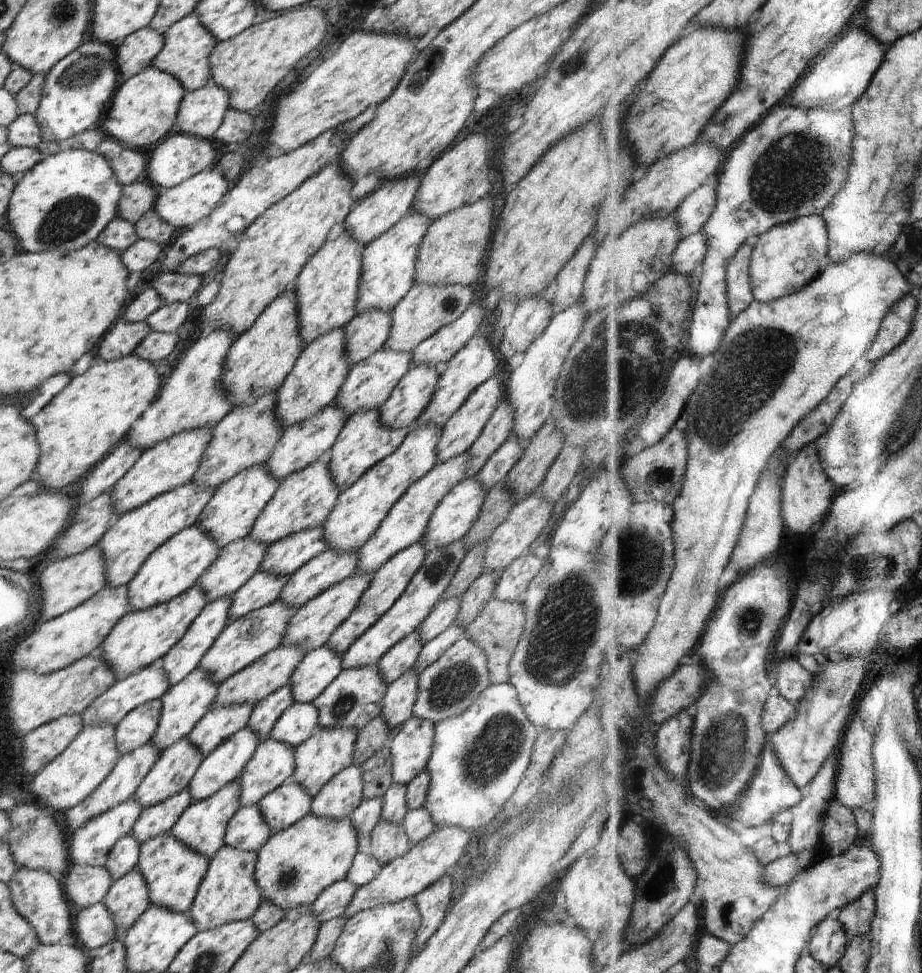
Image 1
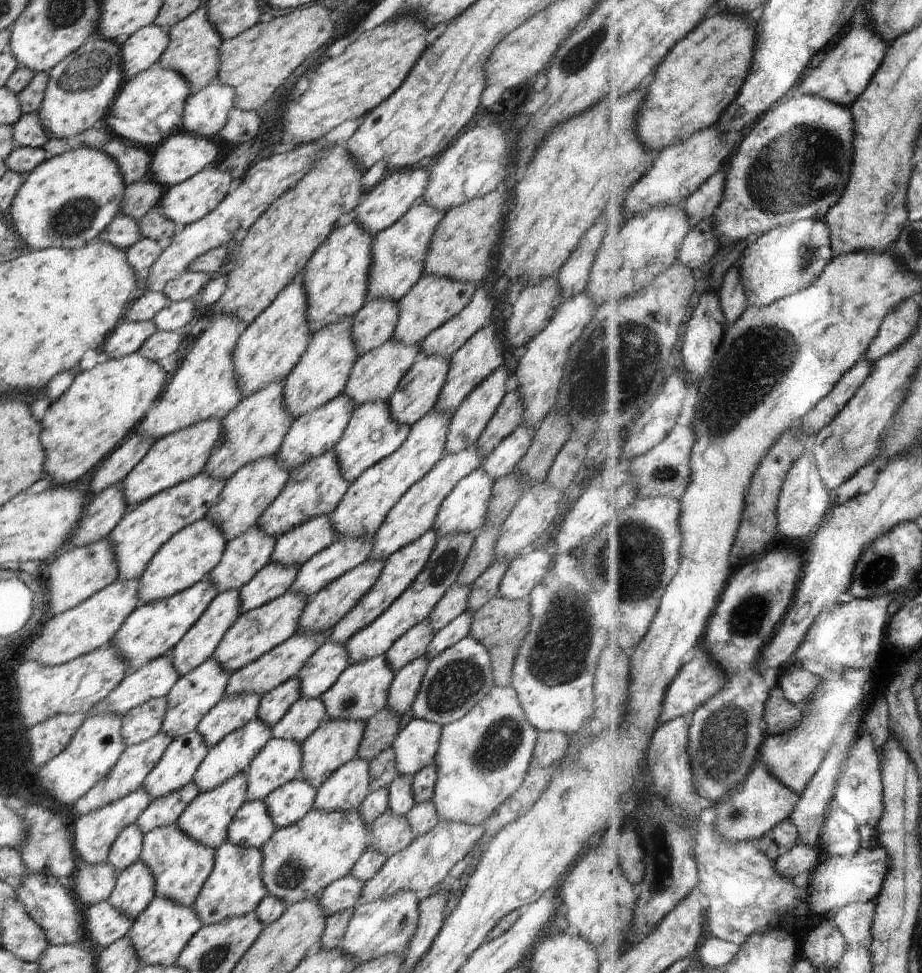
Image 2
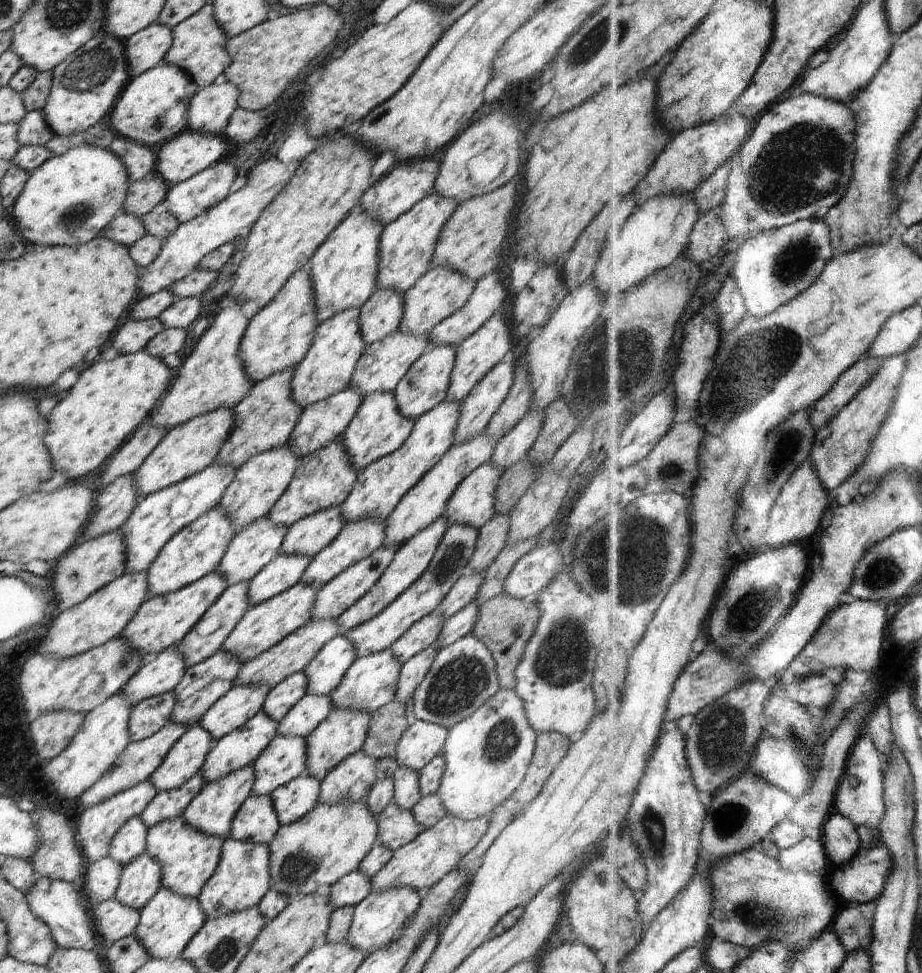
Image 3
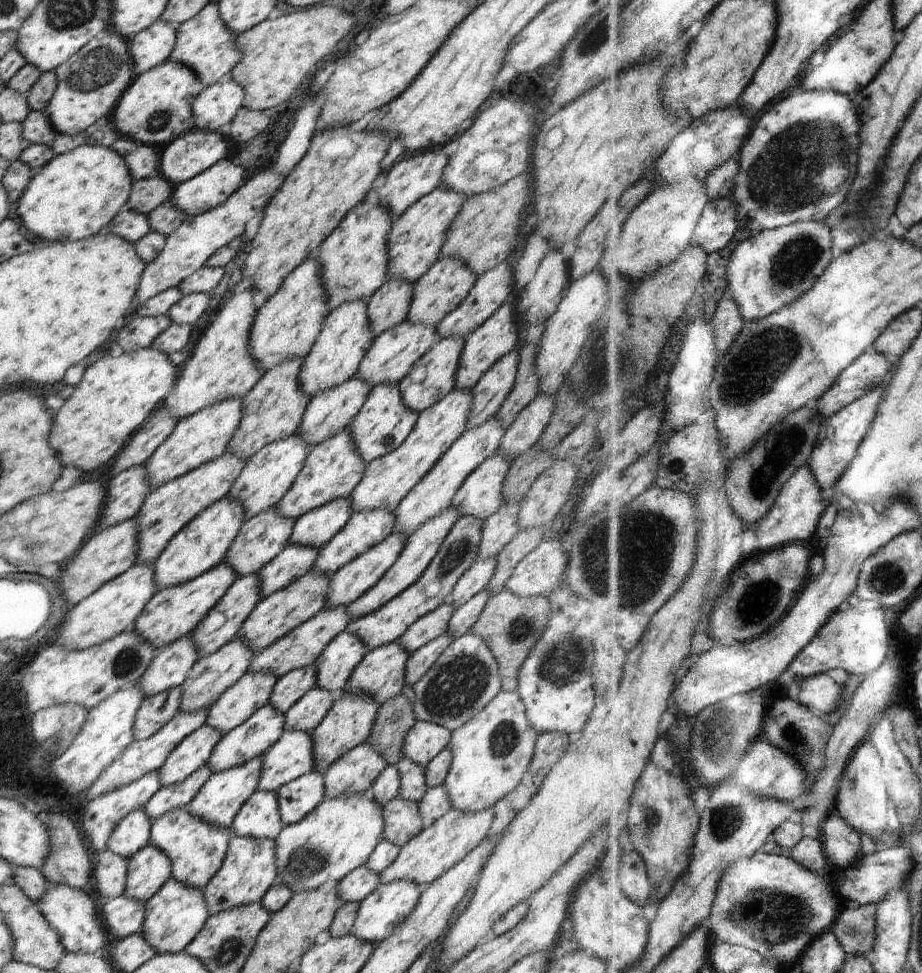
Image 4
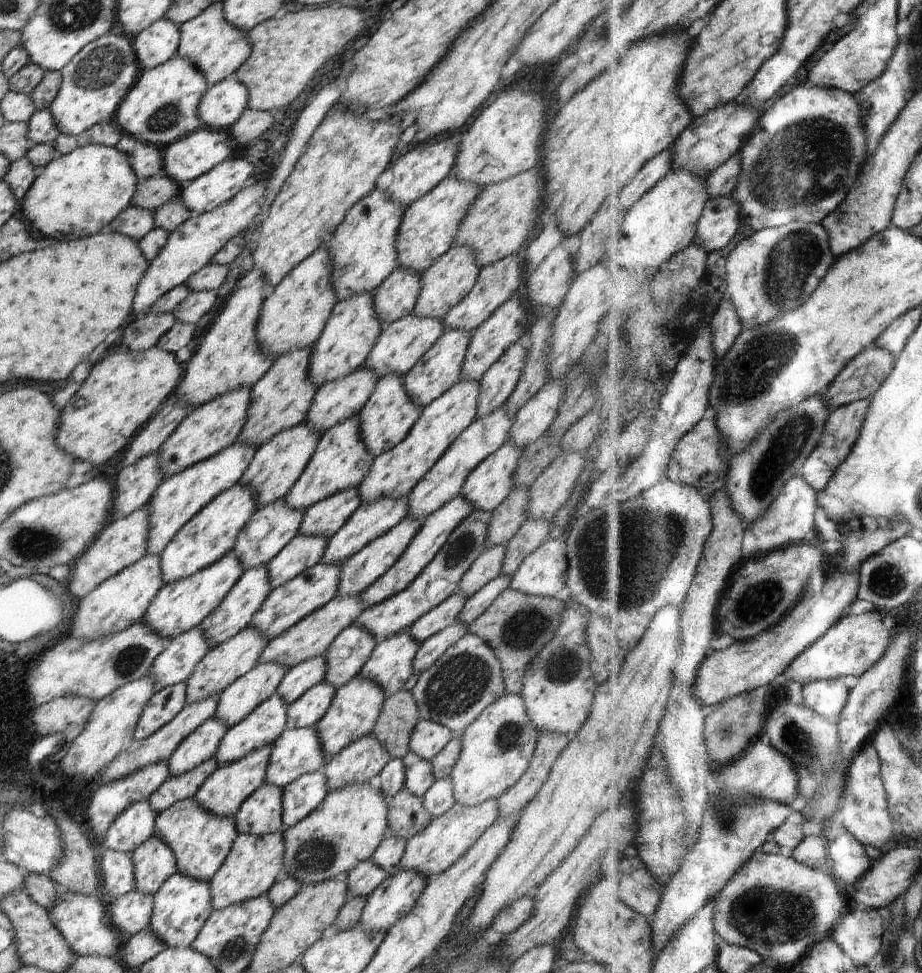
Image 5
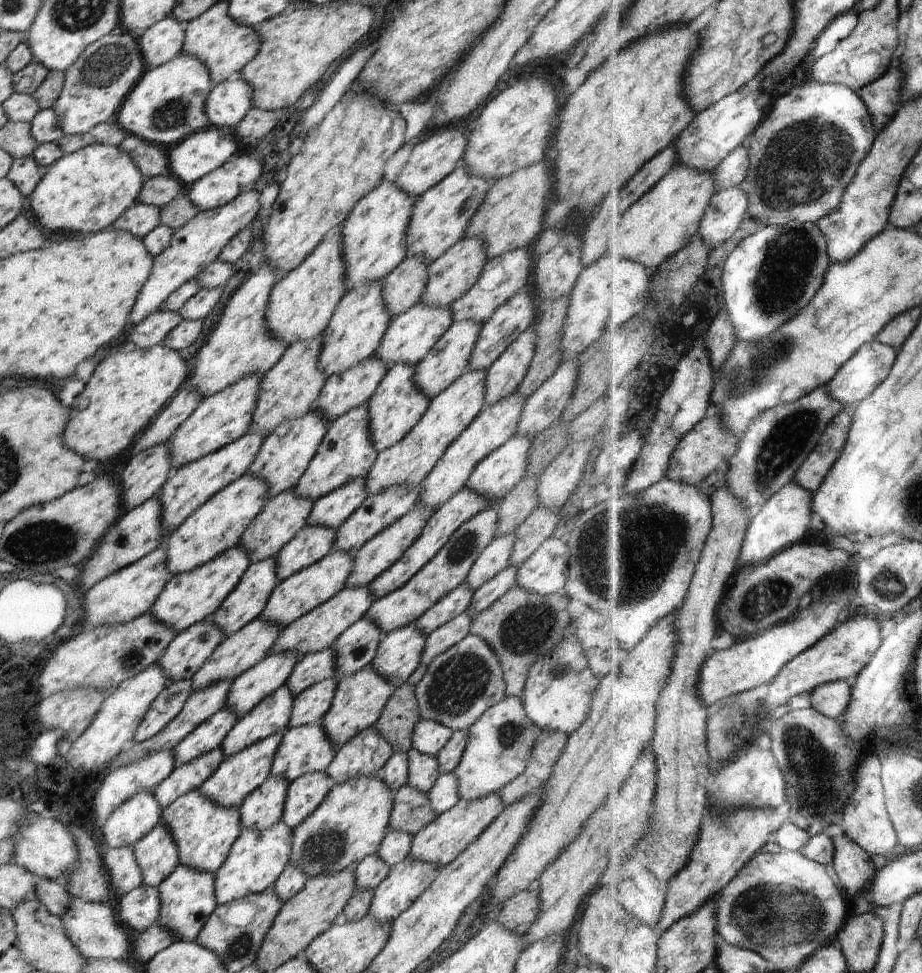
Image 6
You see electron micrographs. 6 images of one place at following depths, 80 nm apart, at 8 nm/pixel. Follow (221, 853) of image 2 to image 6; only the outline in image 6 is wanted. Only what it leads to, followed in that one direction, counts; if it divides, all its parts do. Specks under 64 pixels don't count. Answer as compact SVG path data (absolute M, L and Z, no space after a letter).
M283 821L263 831L241 830L231 846L228 858L214 873L214 890L217 906L228 904L240 897L258 894L273 886L286 865L291 853L292 829Z

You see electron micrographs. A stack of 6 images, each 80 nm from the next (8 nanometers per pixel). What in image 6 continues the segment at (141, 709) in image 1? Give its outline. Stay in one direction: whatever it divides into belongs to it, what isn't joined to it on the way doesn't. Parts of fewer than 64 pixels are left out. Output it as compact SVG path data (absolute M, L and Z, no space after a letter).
M190 679L172 682L170 686L161 690L154 702L151 702L150 708L145 712L140 726L136 729L134 742L148 740L151 736L158 734L171 720L174 720L184 708L192 690Z

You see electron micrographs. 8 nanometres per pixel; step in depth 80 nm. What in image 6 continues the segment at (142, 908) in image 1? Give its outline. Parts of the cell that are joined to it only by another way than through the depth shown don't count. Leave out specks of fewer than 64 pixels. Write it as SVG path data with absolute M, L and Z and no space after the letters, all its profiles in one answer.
M156 825L132 845L142 871L142 885L157 888L179 865L178 849L165 825Z

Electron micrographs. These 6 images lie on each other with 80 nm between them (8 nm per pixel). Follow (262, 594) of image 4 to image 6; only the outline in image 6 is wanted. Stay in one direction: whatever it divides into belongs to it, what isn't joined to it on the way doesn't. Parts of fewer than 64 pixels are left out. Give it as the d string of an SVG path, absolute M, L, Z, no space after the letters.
M305 526L280 549L275 558L275 573L280 581L322 560L331 552L337 530L323 526Z

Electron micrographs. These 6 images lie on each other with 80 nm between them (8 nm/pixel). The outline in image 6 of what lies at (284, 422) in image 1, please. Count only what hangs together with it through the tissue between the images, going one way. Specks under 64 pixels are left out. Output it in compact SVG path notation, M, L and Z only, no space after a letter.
M368 281L364 286L348 290L336 305L334 314L323 332L318 355L318 368L326 378L344 373L345 370L369 359L378 348L392 318L383 303L381 288L381 281Z

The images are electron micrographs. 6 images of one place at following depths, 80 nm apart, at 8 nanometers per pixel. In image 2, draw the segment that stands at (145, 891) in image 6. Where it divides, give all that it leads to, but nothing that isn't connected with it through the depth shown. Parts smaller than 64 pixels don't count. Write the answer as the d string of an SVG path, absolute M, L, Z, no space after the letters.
M108 901L90 905L82 910L85 921L85 934L94 944L94 950L127 936L133 921L128 919L121 911L115 909Z

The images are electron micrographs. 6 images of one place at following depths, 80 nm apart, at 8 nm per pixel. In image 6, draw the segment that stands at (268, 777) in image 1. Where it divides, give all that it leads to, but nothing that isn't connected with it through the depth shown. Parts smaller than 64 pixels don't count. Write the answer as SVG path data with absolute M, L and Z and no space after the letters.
M316 723L306 726L290 727L283 734L277 751L274 753L270 776L292 783L293 780L296 780L303 774L324 771L332 762L335 752L336 748L331 745L322 725Z

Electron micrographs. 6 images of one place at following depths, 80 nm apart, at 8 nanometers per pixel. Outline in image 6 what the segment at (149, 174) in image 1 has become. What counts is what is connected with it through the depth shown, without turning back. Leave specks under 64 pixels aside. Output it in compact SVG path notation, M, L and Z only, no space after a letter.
M209 127L188 135L175 148L170 150L169 172L174 174L178 180L187 188L199 178L206 176L210 171L222 166L231 160L232 155L236 155L240 142L236 141L233 127Z

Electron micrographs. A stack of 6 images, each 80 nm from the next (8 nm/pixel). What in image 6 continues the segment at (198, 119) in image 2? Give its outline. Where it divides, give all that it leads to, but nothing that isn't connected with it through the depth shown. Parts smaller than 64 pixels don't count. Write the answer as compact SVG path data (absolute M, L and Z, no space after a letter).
M242 78L214 84L203 108L210 127L235 127L253 106L252 93Z

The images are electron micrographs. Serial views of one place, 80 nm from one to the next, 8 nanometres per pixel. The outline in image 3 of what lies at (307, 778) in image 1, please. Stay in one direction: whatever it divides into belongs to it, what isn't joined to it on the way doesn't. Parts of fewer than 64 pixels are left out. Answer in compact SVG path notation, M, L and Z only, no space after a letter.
M332 707L330 714L306 738L306 766L308 774L320 782L345 758L361 750L366 742L371 715L366 711Z

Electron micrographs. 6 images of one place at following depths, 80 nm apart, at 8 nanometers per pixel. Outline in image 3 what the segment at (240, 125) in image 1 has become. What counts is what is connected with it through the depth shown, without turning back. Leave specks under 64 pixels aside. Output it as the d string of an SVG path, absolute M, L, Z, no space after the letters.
M237 106L228 124L222 129L222 136L238 144L254 142L260 136L262 126L264 126L264 120L258 111L247 111Z

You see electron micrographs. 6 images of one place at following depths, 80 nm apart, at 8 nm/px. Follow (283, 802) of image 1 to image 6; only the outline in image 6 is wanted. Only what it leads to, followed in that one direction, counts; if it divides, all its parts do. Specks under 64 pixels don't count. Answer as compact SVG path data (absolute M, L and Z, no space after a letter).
M325 771L306 773L293 780L287 788L283 823L293 829L304 822L324 802L334 785Z

